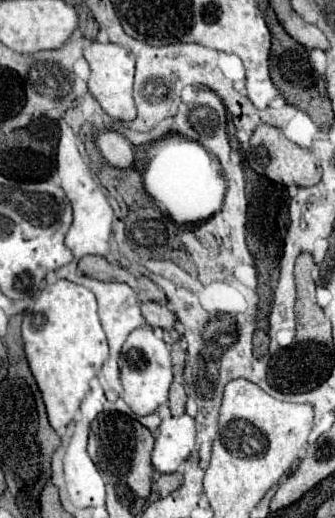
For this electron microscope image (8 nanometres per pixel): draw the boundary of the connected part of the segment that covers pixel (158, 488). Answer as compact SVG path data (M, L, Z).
M179 472L171 474L157 474L153 480L153 492L159 496L169 496L173 490L177 490L183 482L183 476Z

